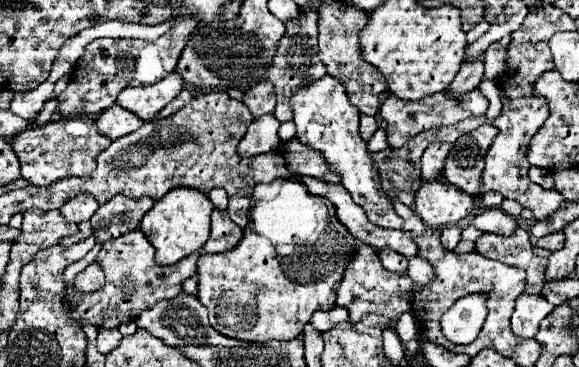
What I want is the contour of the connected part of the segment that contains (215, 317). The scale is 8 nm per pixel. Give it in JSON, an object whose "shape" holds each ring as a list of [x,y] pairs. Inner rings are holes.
{"shape":[[[284,179],[282,191],[272,201],[258,201],[250,211],[250,225],[244,229],[242,241],[230,253],[198,257],[198,299],[208,309],[210,325],[234,339],[266,343],[272,339],[288,341],[302,333],[312,313],[332,309],[336,305],[336,285],[348,267],[358,239],[336,219],[336,209],[328,199],[310,195],[302,181]]]}

